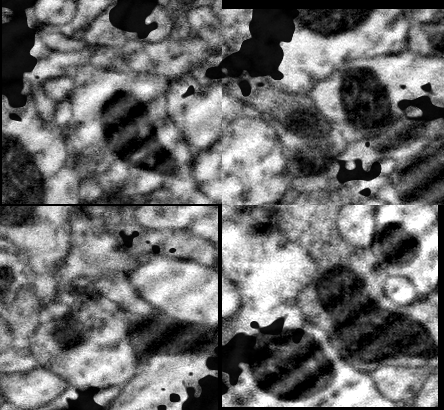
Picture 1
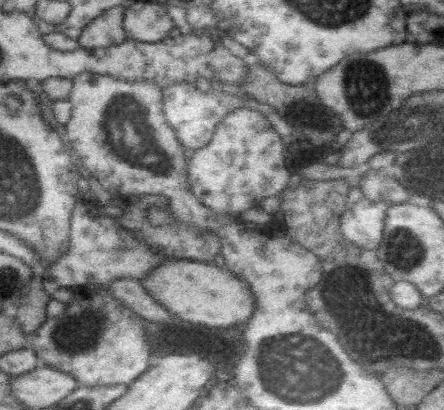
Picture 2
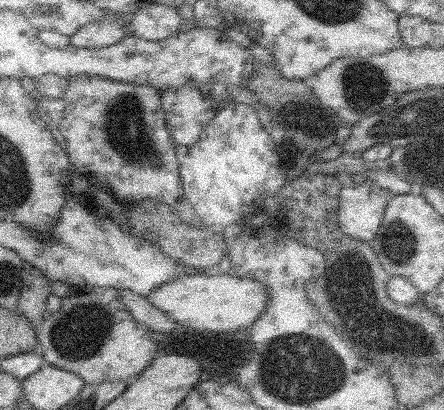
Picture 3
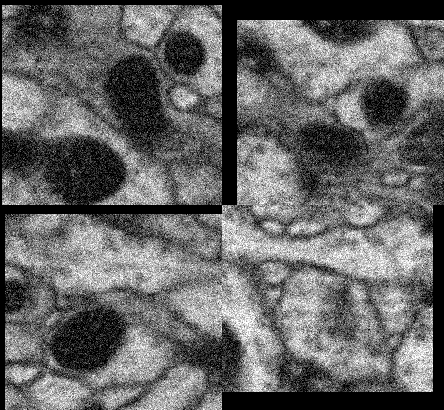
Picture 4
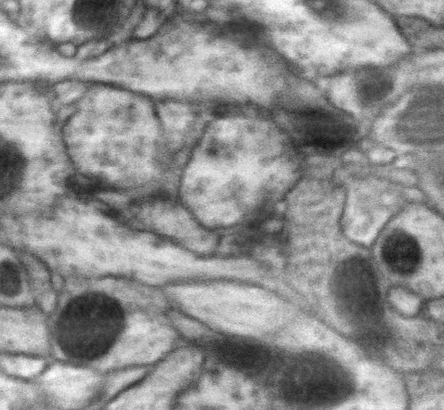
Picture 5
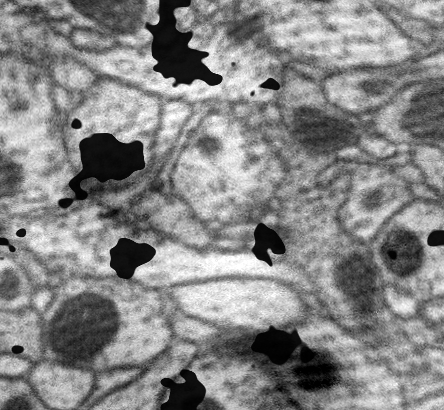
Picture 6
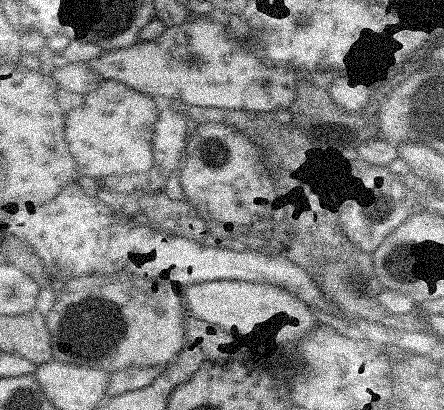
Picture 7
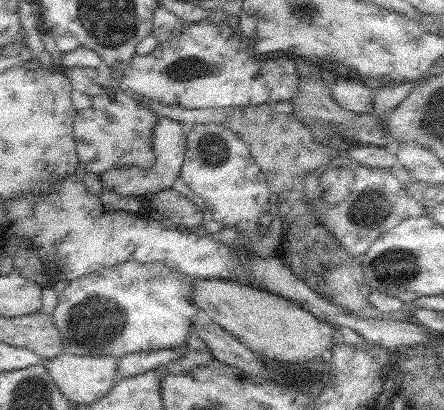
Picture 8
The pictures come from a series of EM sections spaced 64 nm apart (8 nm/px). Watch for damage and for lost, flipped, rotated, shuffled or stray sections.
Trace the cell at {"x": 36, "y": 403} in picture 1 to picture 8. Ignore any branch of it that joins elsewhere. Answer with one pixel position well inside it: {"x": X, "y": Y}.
{"x": 81, "y": 379}

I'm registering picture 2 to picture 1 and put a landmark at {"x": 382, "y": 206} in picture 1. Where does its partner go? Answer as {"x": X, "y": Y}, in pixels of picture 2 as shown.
{"x": 388, "y": 209}

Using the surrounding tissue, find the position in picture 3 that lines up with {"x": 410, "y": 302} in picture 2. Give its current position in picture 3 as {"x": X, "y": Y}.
{"x": 407, "y": 296}

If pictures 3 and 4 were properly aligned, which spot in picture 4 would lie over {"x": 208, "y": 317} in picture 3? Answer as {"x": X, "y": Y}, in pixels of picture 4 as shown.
{"x": 213, "y": 322}

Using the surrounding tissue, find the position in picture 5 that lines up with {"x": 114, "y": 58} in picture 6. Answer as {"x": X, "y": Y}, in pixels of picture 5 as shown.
{"x": 106, "y": 62}

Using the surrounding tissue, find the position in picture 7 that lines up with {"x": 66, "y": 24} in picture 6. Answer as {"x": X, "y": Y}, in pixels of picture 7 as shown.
{"x": 65, "y": 38}

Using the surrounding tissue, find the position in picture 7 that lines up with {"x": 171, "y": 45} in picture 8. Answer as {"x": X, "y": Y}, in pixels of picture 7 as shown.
{"x": 176, "y": 32}

